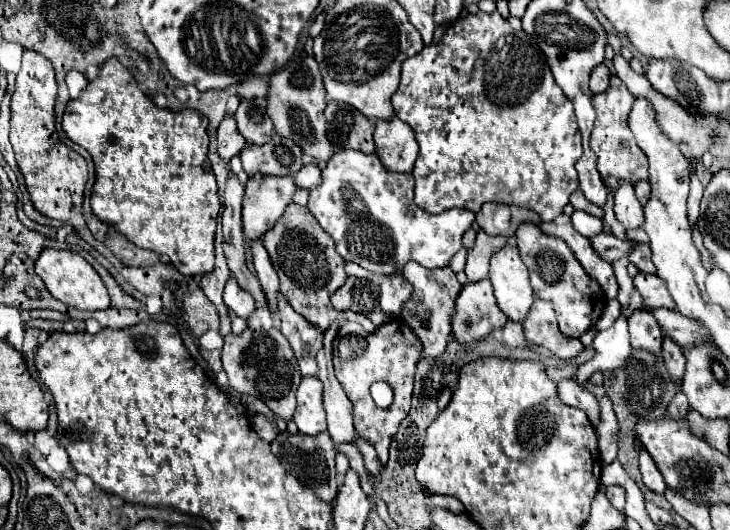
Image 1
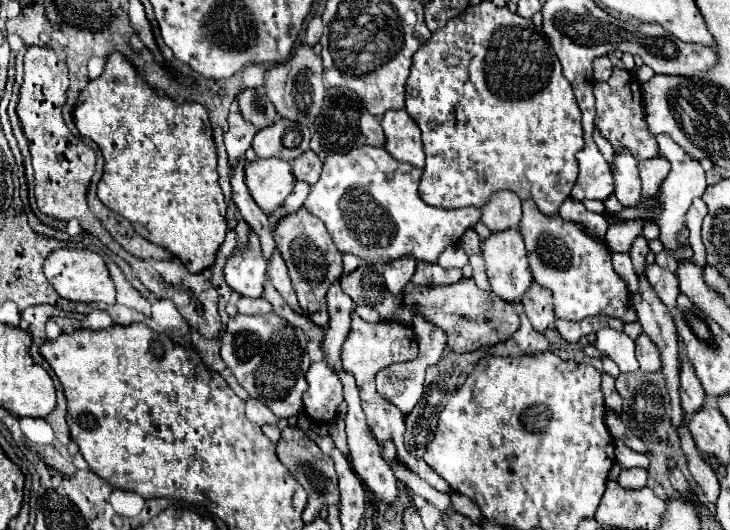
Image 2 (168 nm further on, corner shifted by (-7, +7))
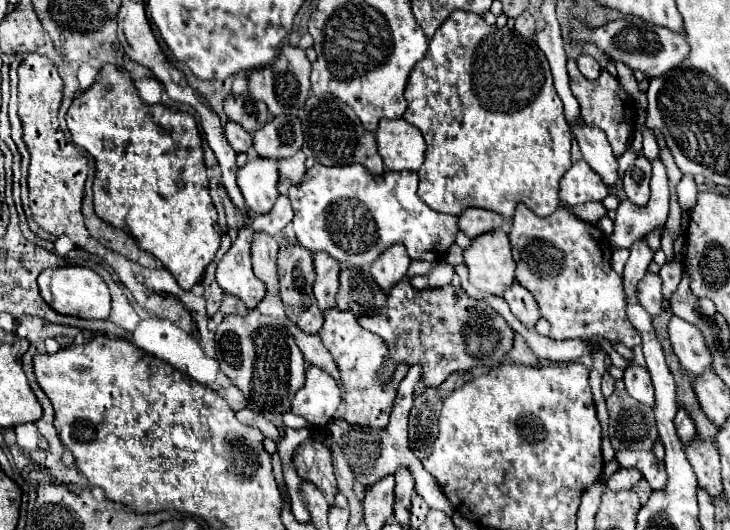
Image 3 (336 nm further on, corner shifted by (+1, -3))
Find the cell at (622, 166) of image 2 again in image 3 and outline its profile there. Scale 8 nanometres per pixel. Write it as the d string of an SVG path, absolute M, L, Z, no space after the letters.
M570 124L578 140L584 160L602 176L602 180L612 188L618 180L618 160L612 154L612 148L600 128L588 124Z

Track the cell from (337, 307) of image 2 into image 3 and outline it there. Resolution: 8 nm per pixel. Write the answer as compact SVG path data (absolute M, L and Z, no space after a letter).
M314 252L314 270L316 270L316 282L314 282L314 294L320 304L320 310L334 308L336 306L336 292L338 292L338 274L340 264L332 260L332 256L324 252Z

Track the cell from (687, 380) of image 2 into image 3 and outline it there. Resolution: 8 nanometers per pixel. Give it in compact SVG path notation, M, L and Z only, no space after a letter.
M678 408L678 414L674 418L674 426L676 426L676 432L678 432L678 438L682 440L682 444L688 444L696 438L696 428L688 416L688 412L684 412L682 408Z

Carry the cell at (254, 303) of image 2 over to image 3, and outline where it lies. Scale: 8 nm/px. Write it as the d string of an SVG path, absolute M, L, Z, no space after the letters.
M224 294L224 300L220 304L220 312L222 314L246 314L248 308L244 306L244 302L234 296L234 294Z

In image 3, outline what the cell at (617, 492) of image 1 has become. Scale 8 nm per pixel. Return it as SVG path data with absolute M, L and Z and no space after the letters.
M620 468L608 478L610 490L630 490L638 480L642 478L642 472L636 468Z

